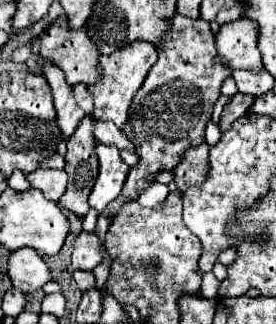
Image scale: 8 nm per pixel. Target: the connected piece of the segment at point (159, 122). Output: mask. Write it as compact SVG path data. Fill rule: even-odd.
M185 16L173 18L173 30L169 32L169 42L165 42L165 50L159 50L157 64L149 70L143 86L133 98L133 106L129 110L129 126L125 126L125 134L133 138L133 144L137 146L137 154L141 158L137 168L131 168L127 182L121 190L121 196L117 196L101 214L97 220L97 236L101 238L101 256L103 262L93 268L97 290L103 292L103 284L109 278L111 268L111 256L105 250L105 236L111 226L111 220L121 210L123 204L133 202L139 198L139 192L149 188L153 180L165 172L173 170L183 154L189 148L197 148L205 142L205 126L211 120L213 104L219 98L221 84L231 76L231 68L223 64L221 56L215 50L215 36L209 28L209 22L205 20L191 20Z

